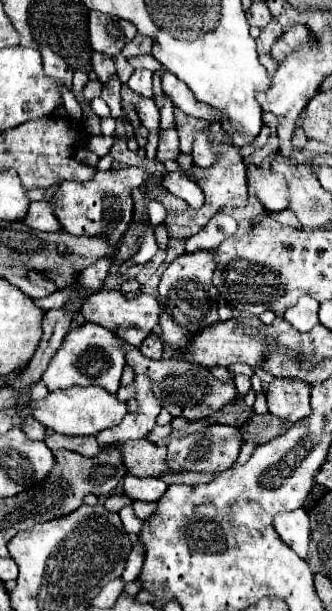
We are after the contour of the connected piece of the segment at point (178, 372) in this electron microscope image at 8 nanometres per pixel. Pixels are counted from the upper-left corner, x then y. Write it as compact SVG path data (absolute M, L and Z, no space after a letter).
M120 338L120 346L124 350L126 356L126 364L134 370L134 374L144 374L152 380L152 392L158 398L158 402L162 404L162 408L166 408L174 418L182 416L186 420L198 420L198 418L208 418L212 416L212 412L222 410L230 400L234 400L236 388L232 384L222 384L216 382L216 378L210 374L208 368L202 368L198 364L192 362L184 362L178 358L170 358L170 360L148 360L140 354L138 346L132 346L128 342L124 342Z

